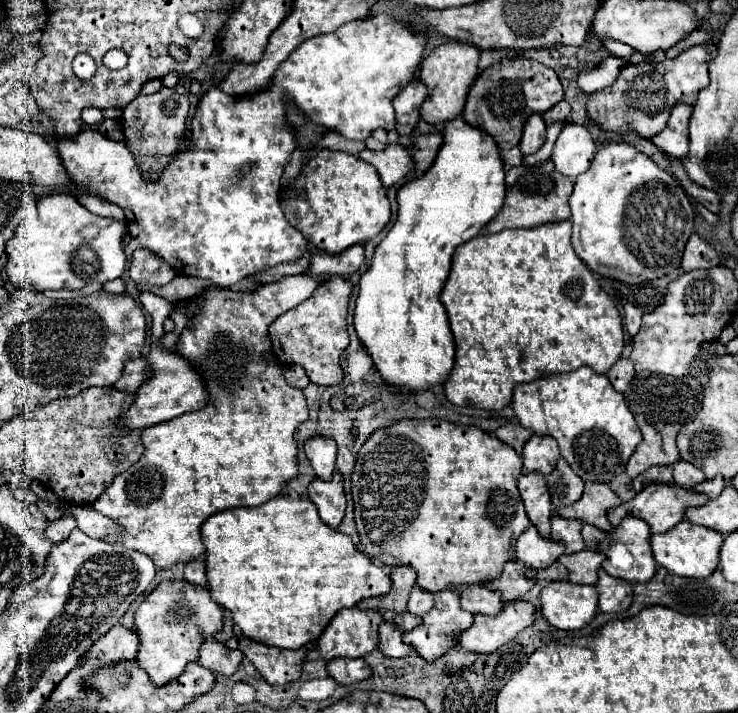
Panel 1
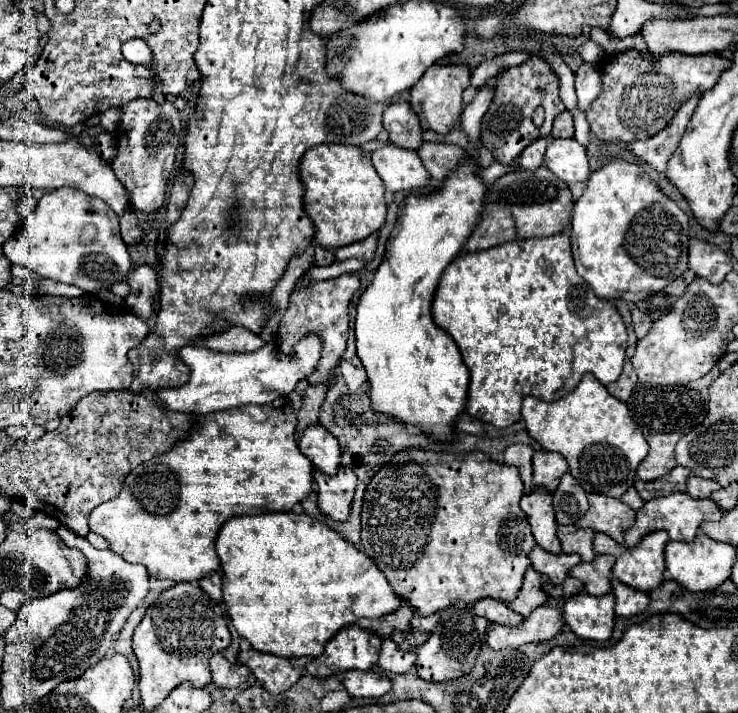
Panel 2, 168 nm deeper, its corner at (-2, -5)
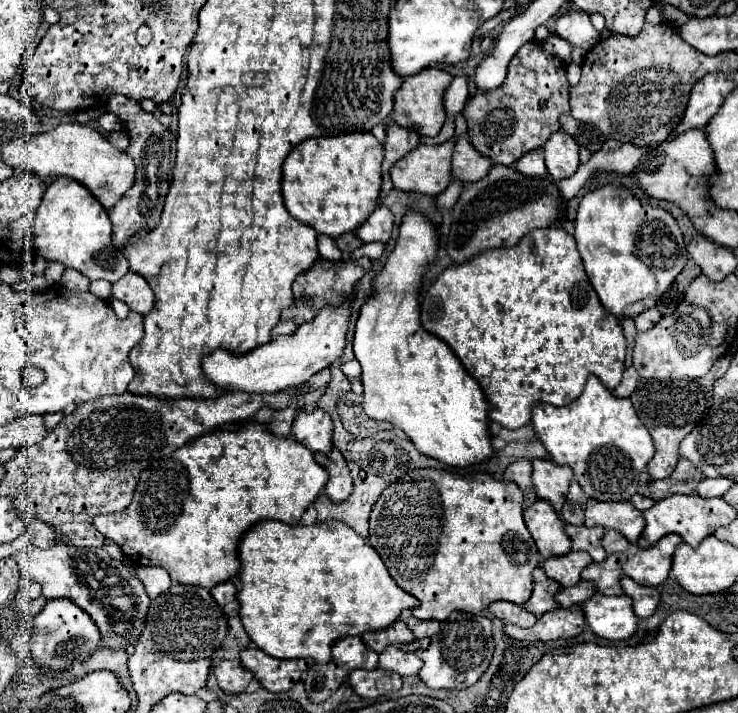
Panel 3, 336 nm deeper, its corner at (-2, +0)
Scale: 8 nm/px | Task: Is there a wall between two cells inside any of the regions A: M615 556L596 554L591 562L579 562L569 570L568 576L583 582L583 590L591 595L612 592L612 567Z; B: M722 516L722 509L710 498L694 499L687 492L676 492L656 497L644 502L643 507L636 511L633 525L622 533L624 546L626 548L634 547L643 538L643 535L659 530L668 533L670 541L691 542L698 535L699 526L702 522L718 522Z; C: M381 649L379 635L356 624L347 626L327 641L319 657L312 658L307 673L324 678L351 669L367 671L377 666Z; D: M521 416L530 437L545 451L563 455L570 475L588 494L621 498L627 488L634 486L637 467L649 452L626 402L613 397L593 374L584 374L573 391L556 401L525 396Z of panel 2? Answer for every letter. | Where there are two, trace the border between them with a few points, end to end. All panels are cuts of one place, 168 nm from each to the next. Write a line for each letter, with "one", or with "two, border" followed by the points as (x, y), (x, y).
A: one
B: one
C: one
D: one

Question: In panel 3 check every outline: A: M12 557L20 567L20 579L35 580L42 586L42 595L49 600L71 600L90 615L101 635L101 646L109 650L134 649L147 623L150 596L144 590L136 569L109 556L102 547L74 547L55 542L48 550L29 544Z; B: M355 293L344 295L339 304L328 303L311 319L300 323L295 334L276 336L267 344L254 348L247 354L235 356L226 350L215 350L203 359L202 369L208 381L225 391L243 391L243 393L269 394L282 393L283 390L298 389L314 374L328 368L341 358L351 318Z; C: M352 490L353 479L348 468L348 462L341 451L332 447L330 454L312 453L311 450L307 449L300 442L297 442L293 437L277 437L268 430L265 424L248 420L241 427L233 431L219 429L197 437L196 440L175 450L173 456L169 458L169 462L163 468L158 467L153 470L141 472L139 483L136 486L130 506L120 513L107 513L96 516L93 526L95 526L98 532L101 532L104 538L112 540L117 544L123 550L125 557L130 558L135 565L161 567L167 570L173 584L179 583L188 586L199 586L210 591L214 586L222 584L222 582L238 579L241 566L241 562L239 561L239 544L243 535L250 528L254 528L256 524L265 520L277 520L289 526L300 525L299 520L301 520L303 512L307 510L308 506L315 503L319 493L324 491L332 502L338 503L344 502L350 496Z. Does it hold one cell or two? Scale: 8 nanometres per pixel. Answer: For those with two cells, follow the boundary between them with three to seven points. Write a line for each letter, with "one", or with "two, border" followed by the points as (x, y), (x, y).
A: one
B: one
C: two, border (314, 453), (313, 456), (328, 474), (324, 490)

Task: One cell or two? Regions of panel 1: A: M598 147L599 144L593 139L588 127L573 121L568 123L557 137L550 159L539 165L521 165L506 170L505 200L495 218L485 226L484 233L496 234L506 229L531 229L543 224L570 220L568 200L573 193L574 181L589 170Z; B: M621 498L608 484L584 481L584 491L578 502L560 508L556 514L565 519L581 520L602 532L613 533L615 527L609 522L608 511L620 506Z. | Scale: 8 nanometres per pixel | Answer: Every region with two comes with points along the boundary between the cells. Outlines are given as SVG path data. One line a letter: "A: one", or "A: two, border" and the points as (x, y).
A: two, border (550, 159), (557, 170), (573, 181)
B: one

